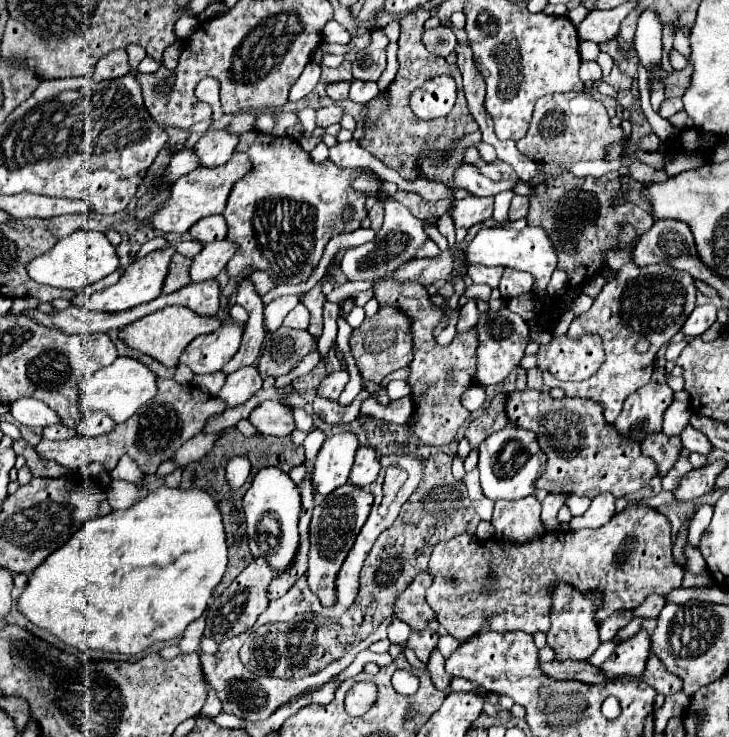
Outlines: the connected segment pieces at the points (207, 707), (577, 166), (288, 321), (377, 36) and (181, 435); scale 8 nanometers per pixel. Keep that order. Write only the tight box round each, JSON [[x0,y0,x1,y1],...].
[[200,677,222,717],[568,157,624,177],[284,303,310,329],[352,31,388,81],[36,379,226,475]]

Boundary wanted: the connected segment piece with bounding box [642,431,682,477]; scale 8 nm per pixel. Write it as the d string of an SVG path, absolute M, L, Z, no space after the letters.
M662 431L654 433L654 435L646 435L644 443L642 443L642 453L652 457L658 463L660 469L660 477L668 473L668 469L674 465L674 461L678 459L678 453L682 449L680 437L668 437Z

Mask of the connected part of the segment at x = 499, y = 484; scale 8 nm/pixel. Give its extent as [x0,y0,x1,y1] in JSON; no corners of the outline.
[480,425,548,501]

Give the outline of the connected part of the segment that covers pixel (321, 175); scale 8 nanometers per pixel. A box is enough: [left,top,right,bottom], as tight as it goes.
[222,131,368,285]

